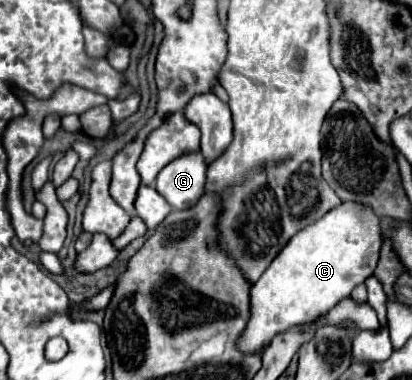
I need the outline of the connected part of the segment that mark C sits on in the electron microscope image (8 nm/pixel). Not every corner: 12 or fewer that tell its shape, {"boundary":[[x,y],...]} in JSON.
{"boundary":[[342,203],[252,285],[238,351],[316,321],[376,269],[378,215]]}

